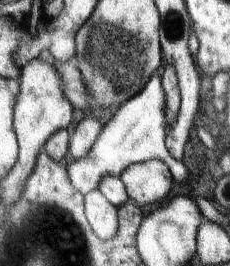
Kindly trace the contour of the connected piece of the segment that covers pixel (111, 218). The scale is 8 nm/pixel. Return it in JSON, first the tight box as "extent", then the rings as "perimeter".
{"extent":[83,189,120,240],"perimeter":[[[99,189],[85,194],[83,201],[85,217],[92,230],[102,240],[114,238],[120,229],[120,208],[115,207]]]}

